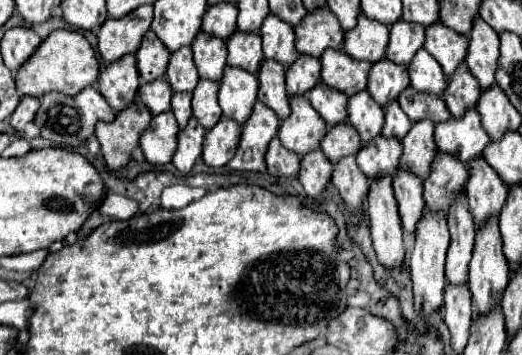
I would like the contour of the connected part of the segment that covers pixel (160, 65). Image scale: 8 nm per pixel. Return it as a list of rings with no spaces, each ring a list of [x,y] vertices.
[[[148,30],[136,52],[136,62],[142,82],[152,82],[156,78],[162,78],[168,66],[168,58],[170,50],[158,40],[158,36],[152,30]]]

